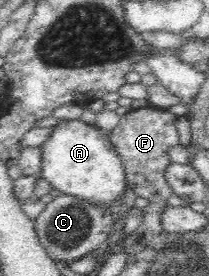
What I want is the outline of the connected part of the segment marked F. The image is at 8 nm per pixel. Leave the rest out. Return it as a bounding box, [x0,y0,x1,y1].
[108,106,179,256]

